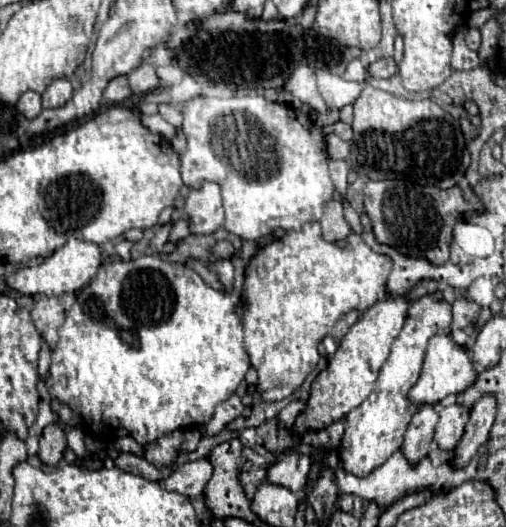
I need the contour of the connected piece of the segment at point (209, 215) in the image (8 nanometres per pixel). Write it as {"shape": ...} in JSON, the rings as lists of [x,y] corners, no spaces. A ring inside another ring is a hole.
{"shape":[[[206,183],[200,189],[192,189],[186,197],[184,213],[188,215],[192,235],[212,235],[224,223],[220,187],[216,183]]]}

